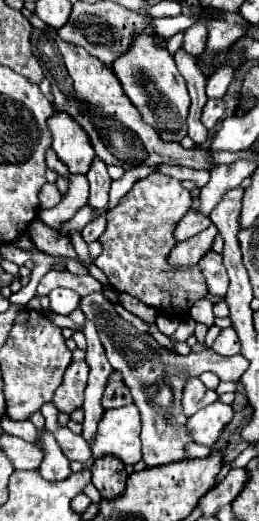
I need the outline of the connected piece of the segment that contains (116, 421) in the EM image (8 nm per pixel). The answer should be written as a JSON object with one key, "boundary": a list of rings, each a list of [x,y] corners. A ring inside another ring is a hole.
{"boundary":[[[134,403],[120,407],[120,409],[108,409],[104,413],[102,421],[98,423],[98,433],[96,433],[96,439],[92,443],[92,451],[114,453],[114,457],[124,461],[124,465],[134,465],[142,459],[142,451],[140,451],[140,411]]]}

